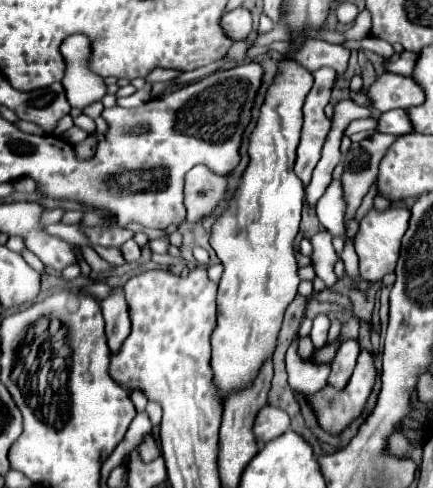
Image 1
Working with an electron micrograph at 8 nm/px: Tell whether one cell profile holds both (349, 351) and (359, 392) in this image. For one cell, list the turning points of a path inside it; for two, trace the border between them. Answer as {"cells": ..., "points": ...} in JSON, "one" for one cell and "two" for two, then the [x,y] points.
{"cells":"two","points":[[328,384],[338,388],[345,387],[345,385],[349,382],[349,379],[351,378],[352,372],[354,371],[357,359],[360,355],[360,351]]}

